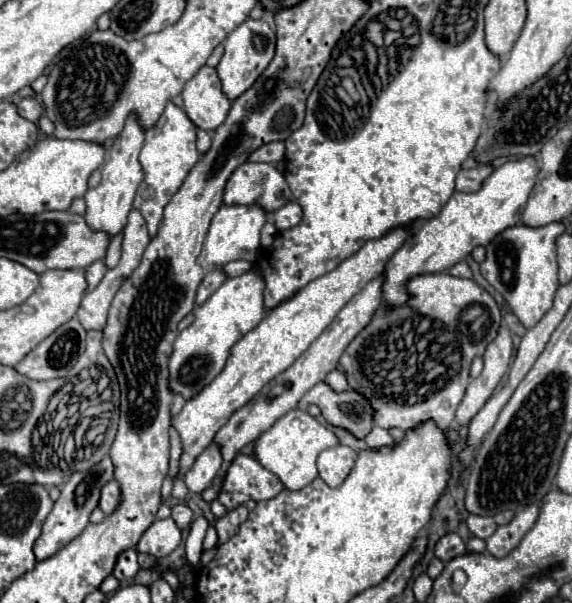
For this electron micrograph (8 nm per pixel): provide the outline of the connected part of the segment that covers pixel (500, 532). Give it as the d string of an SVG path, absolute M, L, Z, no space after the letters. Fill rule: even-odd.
M528 505L520 513L516 513L510 523L498 527L494 535L486 539L488 553L492 553L494 557L506 557L522 541L528 529L532 529L532 525L536 523L536 517L538 517L536 505Z

